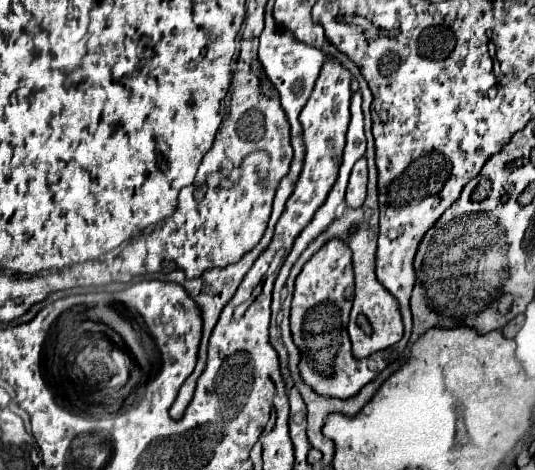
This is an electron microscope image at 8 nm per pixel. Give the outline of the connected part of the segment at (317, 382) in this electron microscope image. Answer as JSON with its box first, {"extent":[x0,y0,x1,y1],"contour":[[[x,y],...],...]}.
{"extent":[291,240,389,400],"contour":[[[341,240],[327,242],[311,260],[303,266],[295,280],[295,292],[291,302],[291,332],[293,342],[301,352],[299,374],[301,380],[317,390],[319,396],[347,400],[353,398],[365,384],[377,378],[387,368],[389,354],[379,352],[379,358],[367,358],[375,370],[359,370],[359,360],[351,354],[351,342],[347,334],[349,312],[353,304],[353,270],[351,250]]]}

